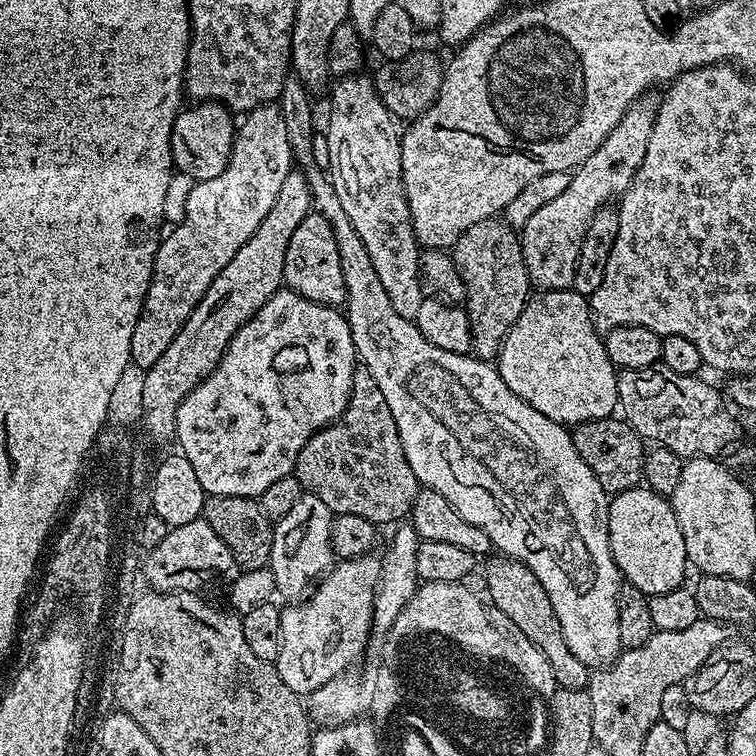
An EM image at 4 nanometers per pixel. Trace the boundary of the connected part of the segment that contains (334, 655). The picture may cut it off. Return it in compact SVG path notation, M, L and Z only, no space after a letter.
M375 555L355 556L352 560L340 560L320 577L318 583L299 602L280 608L282 618L282 650L274 661L278 674L290 690L297 694L309 694L324 683L349 671L348 668L364 652L368 635L373 635L372 611L376 583L380 577L380 562Z

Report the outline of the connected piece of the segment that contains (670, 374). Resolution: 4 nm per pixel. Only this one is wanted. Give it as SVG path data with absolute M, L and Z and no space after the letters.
M663 366L639 368L638 370L621 368L617 378L619 411L623 419L628 421L629 426L641 438L648 442L653 440L651 442L653 445L670 450L678 457L719 457L722 450L741 439L740 428L736 425L735 418L720 405L719 394L706 381L700 379L699 375L674 374L674 370Z

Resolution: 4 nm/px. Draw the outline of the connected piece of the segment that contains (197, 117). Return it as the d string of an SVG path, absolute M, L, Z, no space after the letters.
M215 100L196 102L193 108L185 107L172 124L172 163L175 171L190 174L192 181L218 178L222 170L226 170L226 162L232 153L232 137L234 135L233 113Z

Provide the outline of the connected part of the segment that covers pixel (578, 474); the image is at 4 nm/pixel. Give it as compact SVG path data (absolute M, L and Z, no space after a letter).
M295 74L288 76L280 91L278 107L282 114L282 122L286 122L286 134L290 138L292 159L298 165L299 171L304 173L306 182L310 186L314 211L322 214L322 218L326 218L326 222L332 224L334 238L338 242L338 262L342 262L346 315L350 326L350 334L354 338L356 355L359 363L368 368L370 374L374 374L374 382L378 382L378 390L382 390L382 394L386 398L386 406L390 406L390 414L394 414L394 422L398 426L398 434L402 438L402 450L406 454L406 462L410 462L410 470L414 470L416 479L420 481L423 487L433 488L435 492L442 494L442 498L446 498L446 502L450 502L450 506L454 506L454 510L458 510L458 514L462 514L462 518L466 518L466 522L470 522L483 530L490 538L493 549L497 553L510 556L513 560L522 562L530 570L534 570L534 578L538 578L538 582L542 582L542 590L546 590L546 595L550 597L550 606L554 606L554 614L562 626L562 638L566 638L566 646L570 646L570 654L574 654L574 658L578 658L578 662L585 664L589 670L603 668L611 664L622 651L618 638L618 602L616 601L619 597L622 577L620 571L616 568L612 551L608 545L609 493L604 491L602 482L598 482L598 478L594 478L594 470L590 470L590 466L586 466L586 462L582 462L582 454L578 454L578 450L572 441L572 433L565 425L559 424L558 421L552 421L545 414L539 413L534 406L527 404L526 401L514 394L514 391L506 386L506 382L502 380L497 369L491 363L485 362L472 354L463 356L462 354L454 354L450 350L438 350L438 346L434 346L430 342L426 342L426 338L422 338L422 330L418 330L418 326L413 321L402 318L401 315L394 312L393 303L390 302L389 295L383 290L382 283L378 280L378 273L374 270L373 263L370 262L366 247L363 246L358 232L351 225L350 218L346 216L346 211L342 210L338 195L335 193L332 181L329 179L329 173L319 169L317 163L314 162L314 155L312 155L313 143L311 141L314 133L314 127L312 127L312 100L308 95L310 95L309 89Z

